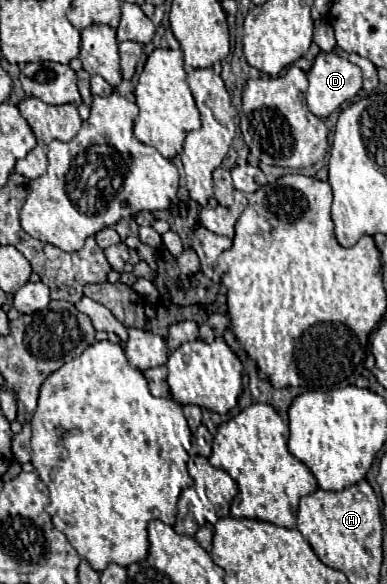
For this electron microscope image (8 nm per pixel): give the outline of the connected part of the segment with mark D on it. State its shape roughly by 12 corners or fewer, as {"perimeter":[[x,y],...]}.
{"perimeter":[[320,53],[306,103],[328,117],[362,89],[362,71],[338,53]]}

